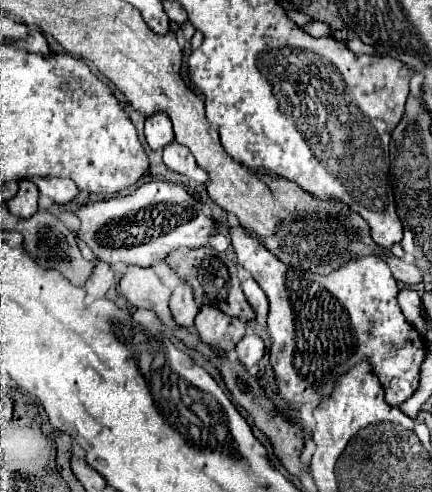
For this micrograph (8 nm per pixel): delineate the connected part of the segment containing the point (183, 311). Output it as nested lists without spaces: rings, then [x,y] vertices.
[[[179,282],[171,294],[169,308],[171,308],[173,318],[179,326],[193,326],[193,320],[199,312],[199,304],[195,302],[191,286],[187,286],[185,282]]]

